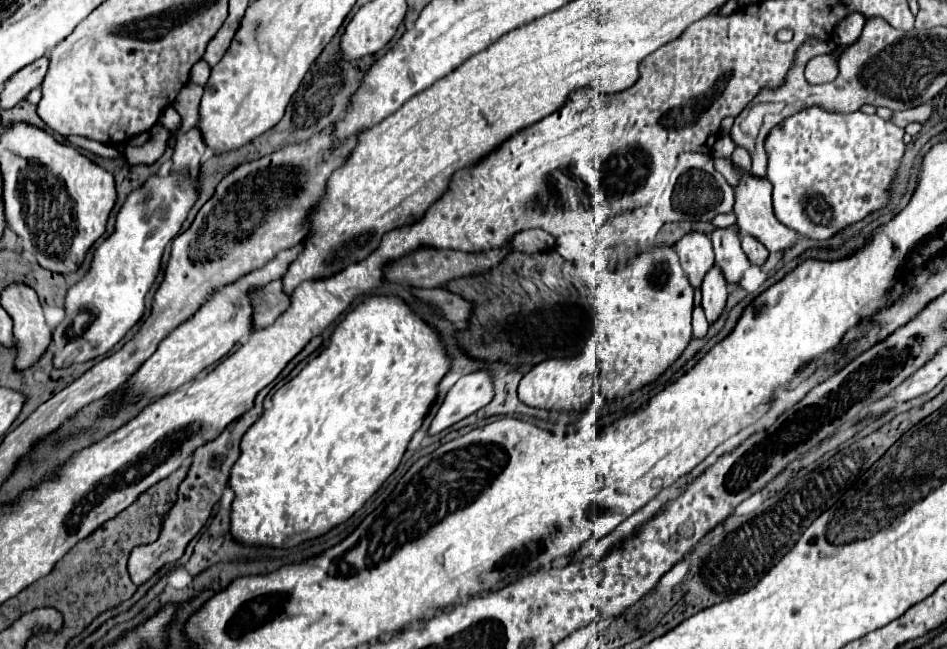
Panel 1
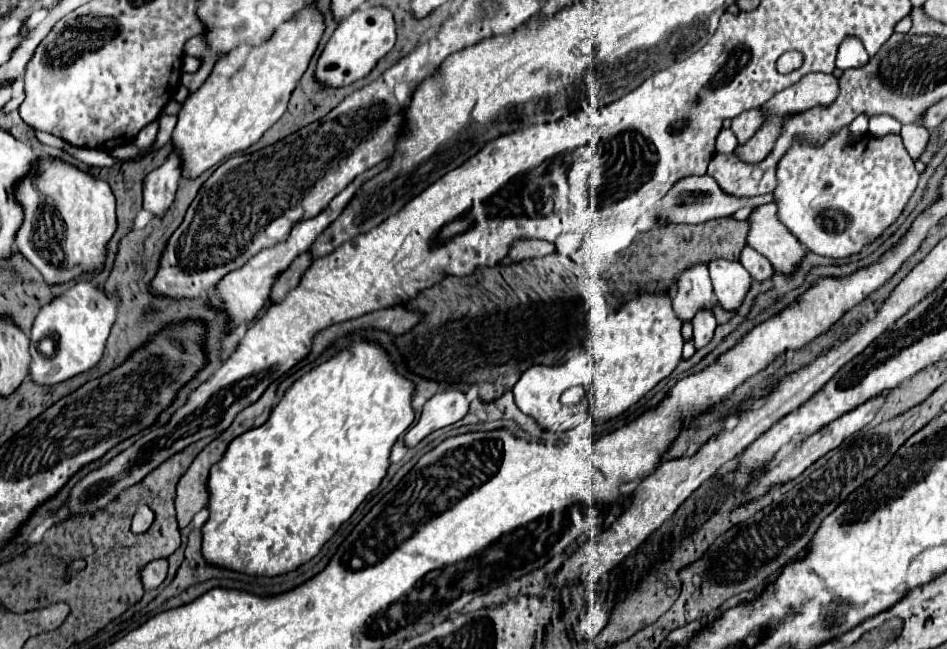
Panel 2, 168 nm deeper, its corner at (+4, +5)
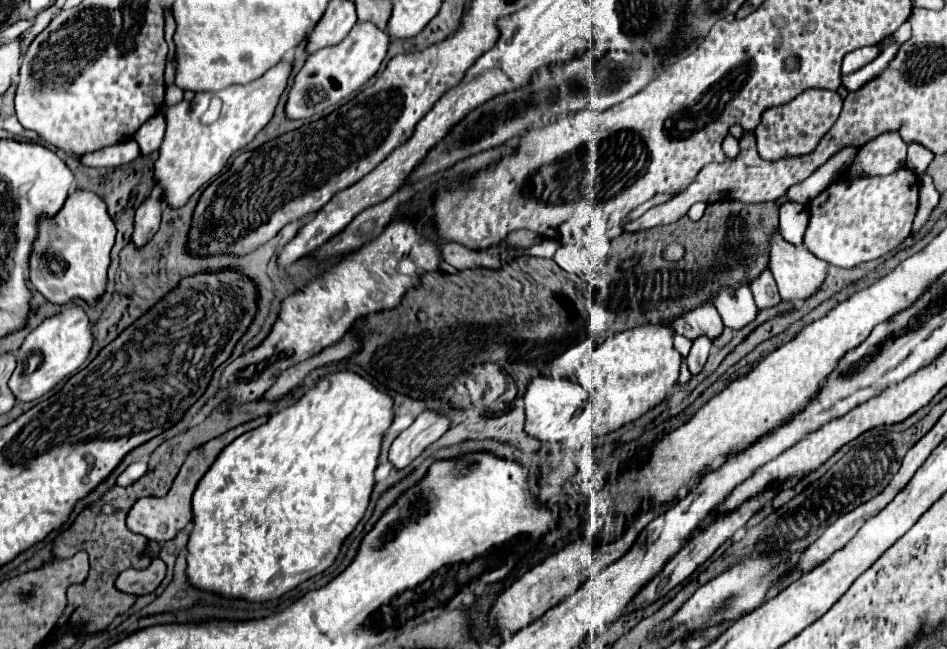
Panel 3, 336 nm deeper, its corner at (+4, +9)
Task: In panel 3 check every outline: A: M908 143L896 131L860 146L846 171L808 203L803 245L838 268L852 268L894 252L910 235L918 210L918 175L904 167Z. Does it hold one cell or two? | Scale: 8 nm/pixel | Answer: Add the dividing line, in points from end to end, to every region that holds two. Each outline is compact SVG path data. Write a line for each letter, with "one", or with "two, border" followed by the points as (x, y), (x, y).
A: two, border (904, 167), (899, 167), (884, 175), (853, 175), (844, 172)

